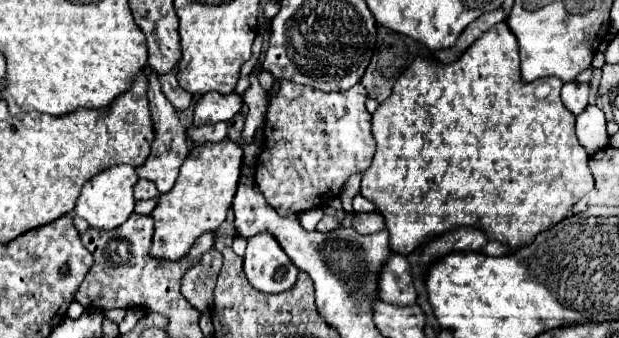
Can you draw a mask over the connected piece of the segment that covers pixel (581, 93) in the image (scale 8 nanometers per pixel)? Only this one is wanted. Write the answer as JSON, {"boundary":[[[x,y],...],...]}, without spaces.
{"boundary":[[[567,82],[561,90],[561,100],[571,114],[579,116],[579,112],[583,112],[585,106],[589,104],[589,84]]]}

